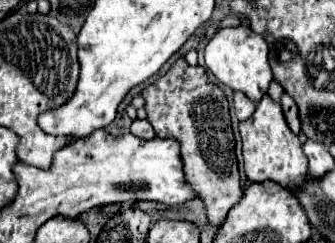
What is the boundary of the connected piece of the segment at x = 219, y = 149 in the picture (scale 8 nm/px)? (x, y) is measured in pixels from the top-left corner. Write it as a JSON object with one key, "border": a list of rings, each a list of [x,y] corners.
{"border":[[[180,57],[174,61],[166,75],[142,91],[142,97],[146,101],[144,109],[156,131],[156,137],[176,139],[180,143],[186,181],[204,201],[212,227],[220,227],[230,207],[236,205],[244,195],[234,155],[234,135],[226,95],[208,79],[204,67],[190,67]]]}

